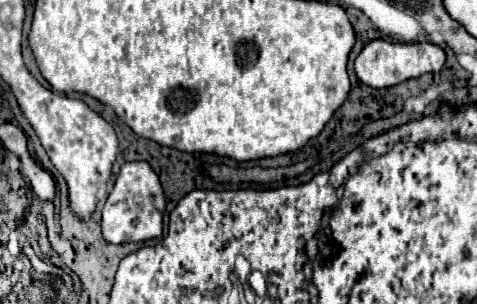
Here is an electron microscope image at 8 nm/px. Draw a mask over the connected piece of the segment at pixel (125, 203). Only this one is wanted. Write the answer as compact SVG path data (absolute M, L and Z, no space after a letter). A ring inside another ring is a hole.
M132 161L122 165L120 175L116 177L114 189L108 195L108 201L102 209L101 230L108 243L138 243L156 239L162 235L162 215L164 215L164 191L158 181L158 175L146 161Z

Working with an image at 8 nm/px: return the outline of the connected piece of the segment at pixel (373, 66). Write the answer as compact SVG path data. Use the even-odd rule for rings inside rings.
M374 39L356 57L354 67L356 67L358 79L364 85L374 89L384 89L384 87L394 87L408 79L420 77L424 73L436 73L442 69L444 61L446 61L444 51L434 43L394 43L386 39Z

